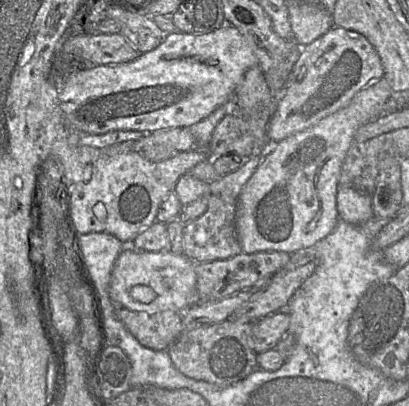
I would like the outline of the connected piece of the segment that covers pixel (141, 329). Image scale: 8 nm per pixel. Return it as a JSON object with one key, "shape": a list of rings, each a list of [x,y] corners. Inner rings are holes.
{"shape":[[[117,306],[116,315],[143,346],[153,350],[167,350],[183,332],[180,312],[167,310],[149,314]]]}

